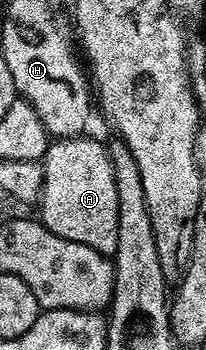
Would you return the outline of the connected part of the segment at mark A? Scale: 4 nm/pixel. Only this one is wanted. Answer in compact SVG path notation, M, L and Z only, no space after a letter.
M80 136L78 138L61 138L52 141L47 147L47 153L43 155L41 161L43 164L43 193L37 203L37 209L40 210L41 221L47 227L49 232L53 232L57 236L61 236L65 240L77 240L77 244L89 244L89 248L93 248L97 252L111 256L114 255L117 248L117 184L113 176L113 164L111 156L106 145L102 146L95 138L87 138L88 136Z

